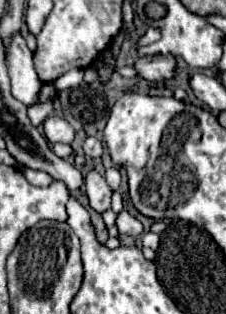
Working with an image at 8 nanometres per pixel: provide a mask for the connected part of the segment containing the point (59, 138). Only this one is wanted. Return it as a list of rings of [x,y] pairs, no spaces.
[[[47,117],[43,123],[43,131],[49,143],[71,143],[75,137],[73,127],[61,117]]]

